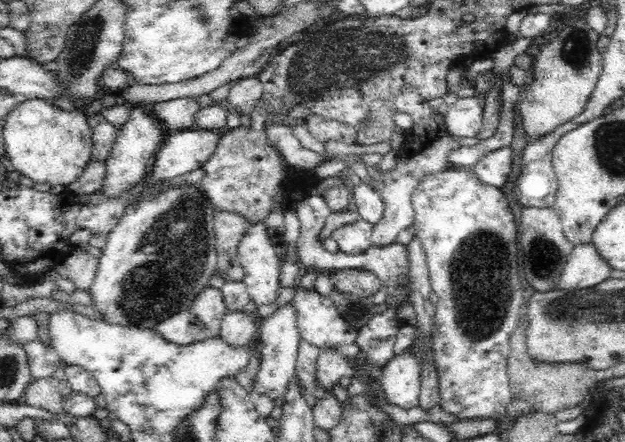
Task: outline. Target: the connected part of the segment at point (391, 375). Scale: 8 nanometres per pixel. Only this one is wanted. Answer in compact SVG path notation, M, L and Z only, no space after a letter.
M408 350L392 357L381 375L382 388L386 392L388 403L404 410L418 407L422 372L422 364Z

